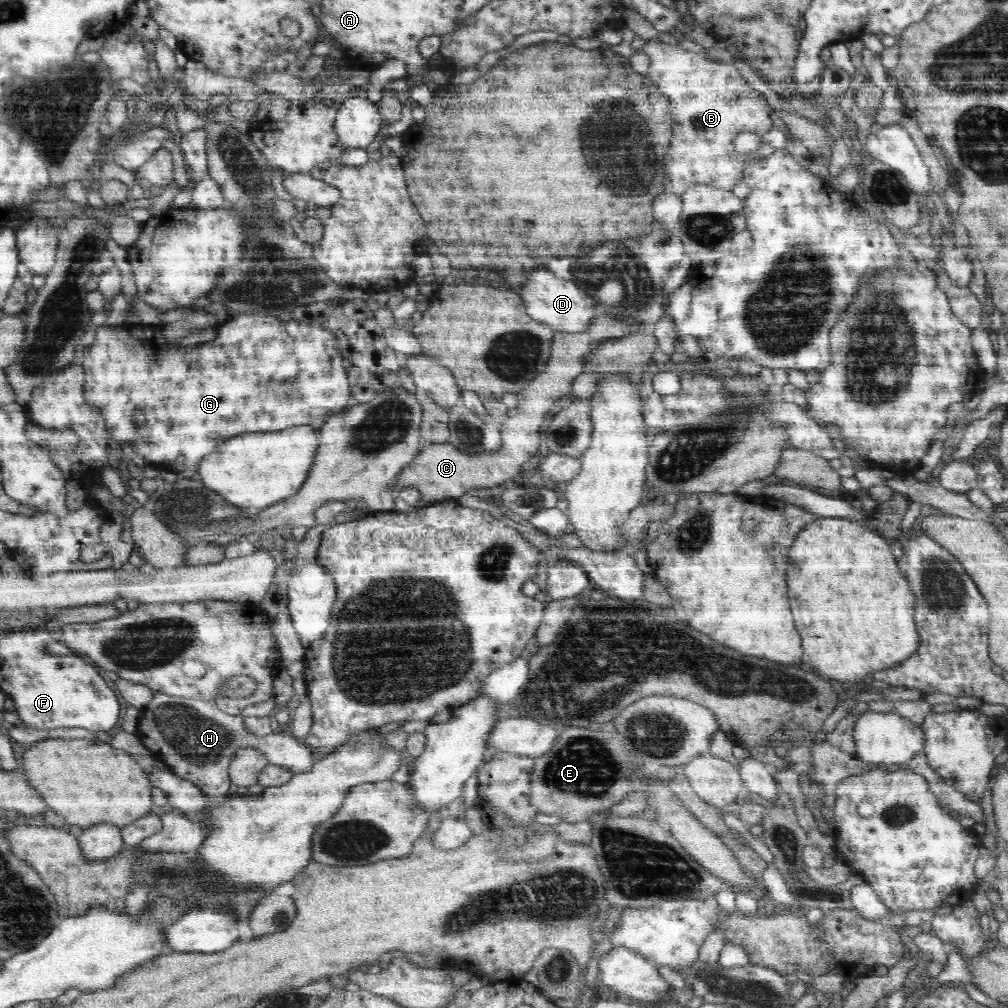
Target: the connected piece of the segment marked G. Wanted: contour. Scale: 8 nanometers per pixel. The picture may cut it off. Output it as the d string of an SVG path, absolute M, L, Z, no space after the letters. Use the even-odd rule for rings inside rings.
M264 313L247 314L221 323L220 333L214 340L176 351L176 341L169 341L162 334L164 325L96 327L96 342L79 358L86 372L85 404L101 412L112 436L109 440L130 441L136 454L144 456L148 465L159 471L179 475L195 473L200 460L220 446L214 442L244 432L278 432L304 424L316 426L316 422L322 424L348 406L350 390L342 366L344 360L336 338L324 328L306 326L294 319L280 322ZM141 417L143 423L136 426L132 420Z

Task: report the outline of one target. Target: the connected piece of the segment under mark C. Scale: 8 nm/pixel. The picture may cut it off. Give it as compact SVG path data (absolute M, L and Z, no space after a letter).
M604 314L594 317L590 324L577 333L558 332L553 334L551 344L551 356L546 369L541 372L526 390L518 394L518 404L508 409L506 422L500 428L502 434L502 448L488 453L478 453L476 456L468 455L454 445L446 443L432 443L428 445L414 460L398 474L394 492L408 488L417 488L421 495L422 502L418 504L419 509L433 506L435 503L442 503L443 500L458 498L465 492L477 488L490 488L496 484L502 484L506 480L512 480L519 476L524 470L522 464L531 461L531 457L538 452L540 446L540 428L544 428L544 416L552 410L559 402L567 399L571 391L572 381L580 373L585 372L586 356L590 356L593 348L598 343L610 339L619 339L632 332L635 332L637 324L631 320L618 320Z

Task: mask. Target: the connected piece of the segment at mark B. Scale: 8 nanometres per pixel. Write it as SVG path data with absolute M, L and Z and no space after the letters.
M686 36L674 45L659 40L646 41L641 52L649 61L647 77L670 101L672 138L663 163L678 196L684 194L690 184L709 184L731 191L743 182L746 164L774 152L775 148L766 141L753 153L742 154L734 148L738 134L753 132L763 136L773 126L765 96L744 80L733 64L708 59L706 48Z

